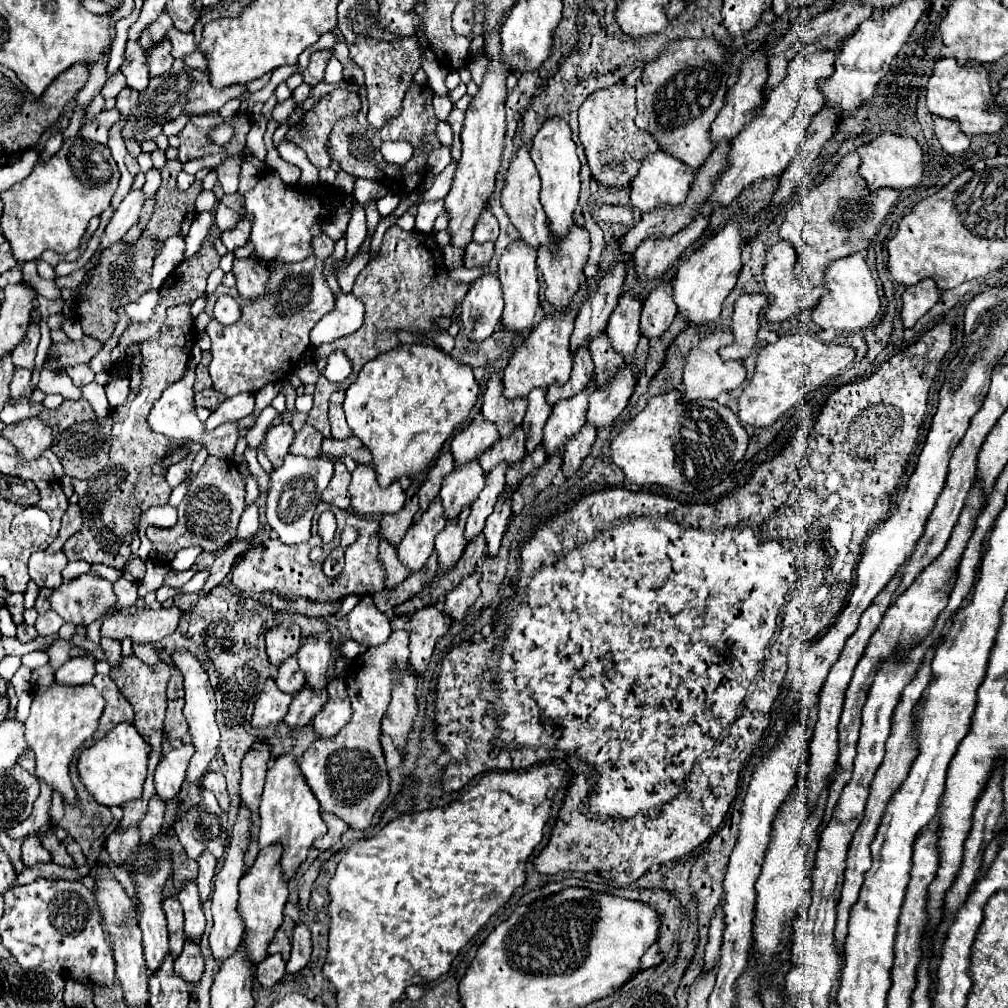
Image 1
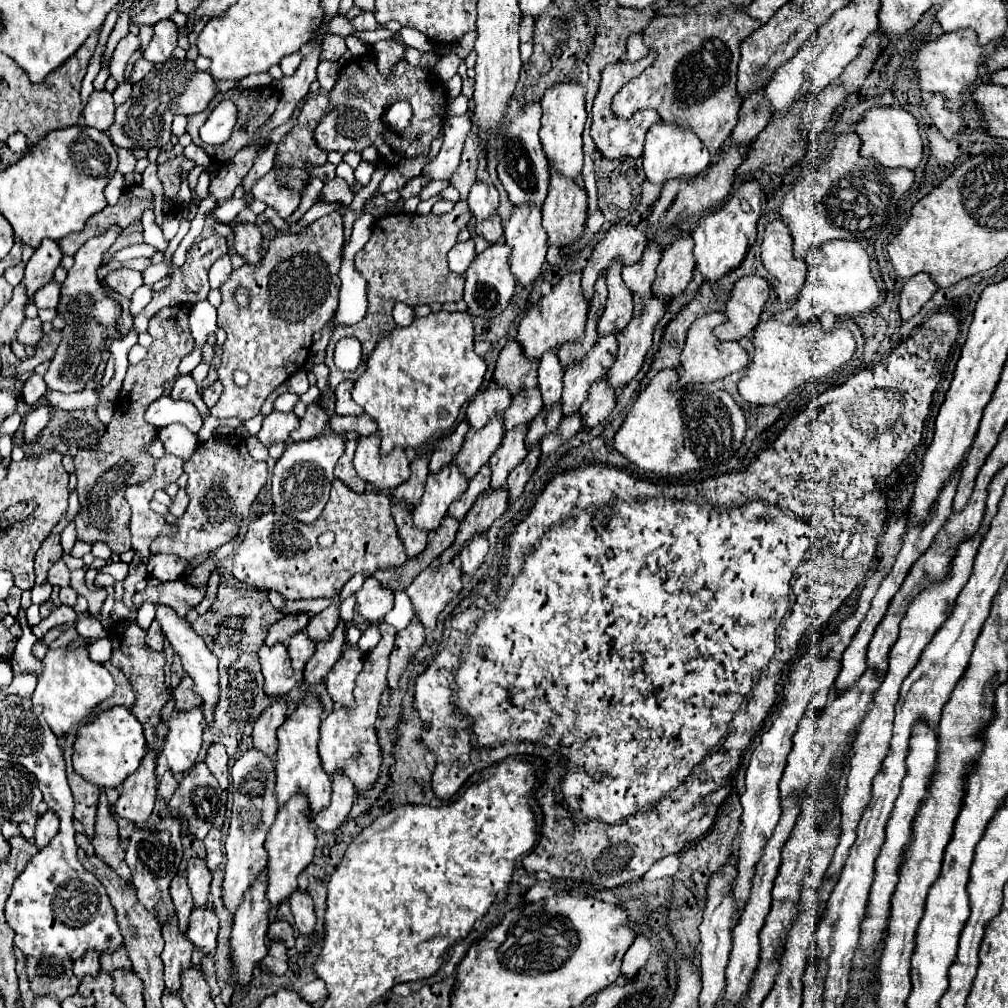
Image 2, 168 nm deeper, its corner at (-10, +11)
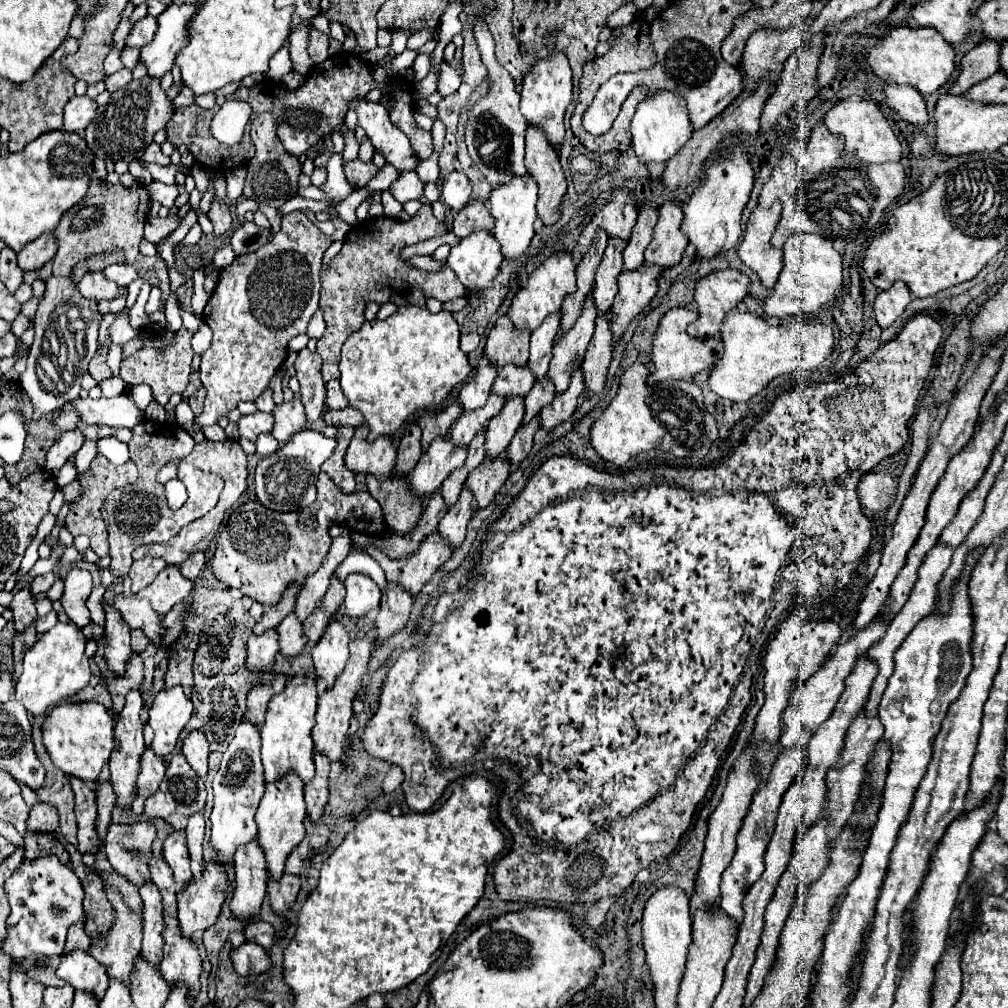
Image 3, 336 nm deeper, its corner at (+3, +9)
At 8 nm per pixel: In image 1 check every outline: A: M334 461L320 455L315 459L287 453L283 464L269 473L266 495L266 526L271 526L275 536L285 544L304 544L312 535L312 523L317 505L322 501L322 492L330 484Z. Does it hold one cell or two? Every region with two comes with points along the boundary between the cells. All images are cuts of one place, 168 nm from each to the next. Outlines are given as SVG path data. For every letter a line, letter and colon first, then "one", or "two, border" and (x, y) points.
A: one

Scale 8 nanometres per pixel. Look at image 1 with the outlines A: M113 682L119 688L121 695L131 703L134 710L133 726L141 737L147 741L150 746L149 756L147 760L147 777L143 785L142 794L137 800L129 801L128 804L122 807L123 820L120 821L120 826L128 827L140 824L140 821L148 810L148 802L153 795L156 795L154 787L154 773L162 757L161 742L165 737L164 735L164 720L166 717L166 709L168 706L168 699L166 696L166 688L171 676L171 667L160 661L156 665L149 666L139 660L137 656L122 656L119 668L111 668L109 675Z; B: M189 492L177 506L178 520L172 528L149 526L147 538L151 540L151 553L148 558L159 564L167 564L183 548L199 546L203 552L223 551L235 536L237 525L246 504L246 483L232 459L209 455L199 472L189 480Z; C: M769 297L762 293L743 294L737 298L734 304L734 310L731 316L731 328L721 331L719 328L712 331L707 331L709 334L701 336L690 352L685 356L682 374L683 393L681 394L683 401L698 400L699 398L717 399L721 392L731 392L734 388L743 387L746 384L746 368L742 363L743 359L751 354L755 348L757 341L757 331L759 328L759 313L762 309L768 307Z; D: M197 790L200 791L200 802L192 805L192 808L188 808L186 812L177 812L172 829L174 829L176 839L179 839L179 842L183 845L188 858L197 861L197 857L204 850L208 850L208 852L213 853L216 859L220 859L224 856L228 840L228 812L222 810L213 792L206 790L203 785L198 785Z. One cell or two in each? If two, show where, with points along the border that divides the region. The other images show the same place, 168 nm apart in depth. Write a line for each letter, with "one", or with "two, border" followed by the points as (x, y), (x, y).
A: one
B: one
C: two, border (730, 329), (731, 341), (722, 346), (717, 353), (723, 359), (741, 361)
D: one

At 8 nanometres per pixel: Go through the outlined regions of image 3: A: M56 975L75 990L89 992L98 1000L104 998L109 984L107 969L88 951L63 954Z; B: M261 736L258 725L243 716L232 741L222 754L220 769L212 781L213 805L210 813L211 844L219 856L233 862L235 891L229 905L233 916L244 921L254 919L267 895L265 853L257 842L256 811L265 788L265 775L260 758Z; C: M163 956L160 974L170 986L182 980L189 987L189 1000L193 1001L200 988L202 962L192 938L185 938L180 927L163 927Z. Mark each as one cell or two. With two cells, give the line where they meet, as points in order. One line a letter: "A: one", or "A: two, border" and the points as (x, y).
A: one
B: two, border (256, 838), (253, 838), (245, 845), (241, 845), (232, 855), (231, 859)
C: one

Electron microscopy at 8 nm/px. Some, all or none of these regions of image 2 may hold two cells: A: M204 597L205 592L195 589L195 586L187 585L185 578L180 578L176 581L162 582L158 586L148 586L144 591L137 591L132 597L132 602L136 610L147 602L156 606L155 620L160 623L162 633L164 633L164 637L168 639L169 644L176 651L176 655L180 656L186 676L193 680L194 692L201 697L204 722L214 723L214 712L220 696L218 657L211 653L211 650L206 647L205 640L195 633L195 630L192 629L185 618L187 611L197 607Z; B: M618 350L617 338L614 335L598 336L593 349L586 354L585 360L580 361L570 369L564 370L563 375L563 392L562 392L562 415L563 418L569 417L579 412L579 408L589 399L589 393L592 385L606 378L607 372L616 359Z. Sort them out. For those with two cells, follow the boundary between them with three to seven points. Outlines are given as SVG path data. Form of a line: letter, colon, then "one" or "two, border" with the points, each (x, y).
A: two, border (156, 606), (158, 604), (168, 606), (178, 616), (185, 619)
B: one

